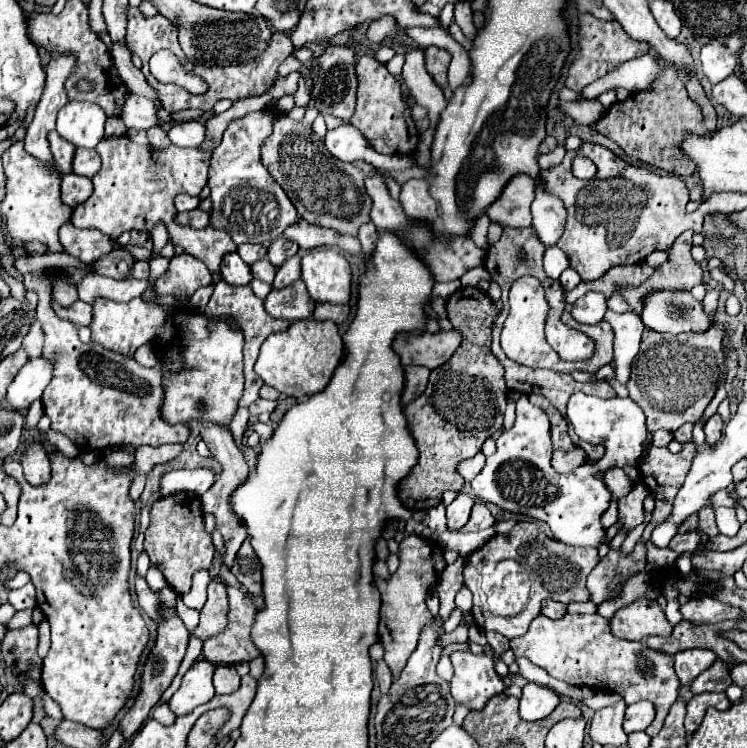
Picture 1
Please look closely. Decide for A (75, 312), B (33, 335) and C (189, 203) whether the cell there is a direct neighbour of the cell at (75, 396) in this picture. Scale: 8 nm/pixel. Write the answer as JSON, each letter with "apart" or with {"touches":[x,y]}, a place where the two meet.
{"A":{"touches":[62,317]},"B":{"touches":[43,335]},"C":"apart"}

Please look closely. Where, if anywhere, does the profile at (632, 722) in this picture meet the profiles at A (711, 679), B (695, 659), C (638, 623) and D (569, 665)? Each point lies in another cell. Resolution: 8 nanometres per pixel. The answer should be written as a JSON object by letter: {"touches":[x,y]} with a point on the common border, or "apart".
{"A":"apart","B":"apart","C":"apart","D":{"touches":[653,707]}}

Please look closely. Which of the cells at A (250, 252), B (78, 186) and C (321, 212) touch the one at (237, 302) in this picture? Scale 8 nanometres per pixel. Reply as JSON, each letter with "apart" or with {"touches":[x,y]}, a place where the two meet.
{"A":"apart","B":"apart","C":"apart"}

